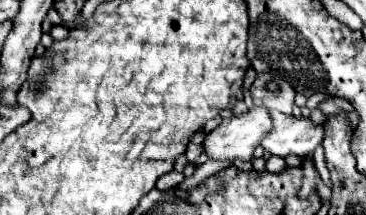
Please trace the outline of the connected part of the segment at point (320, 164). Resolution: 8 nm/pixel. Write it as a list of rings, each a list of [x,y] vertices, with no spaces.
[[[319,145],[319,147],[317,147],[315,149],[312,156],[313,156],[313,161],[315,163],[315,167],[317,169],[321,179],[327,186],[331,187],[332,183],[330,180],[330,172],[326,165],[324,150],[323,150],[322,145]]]

